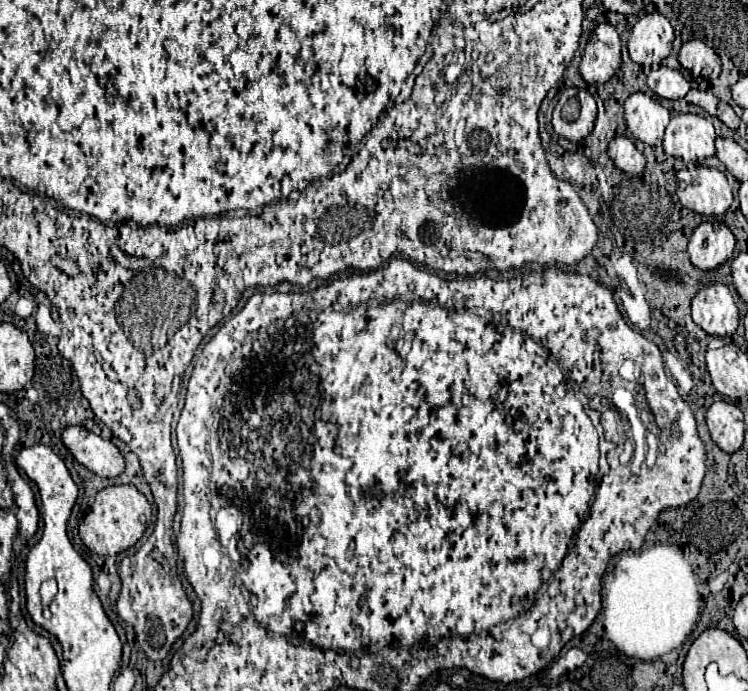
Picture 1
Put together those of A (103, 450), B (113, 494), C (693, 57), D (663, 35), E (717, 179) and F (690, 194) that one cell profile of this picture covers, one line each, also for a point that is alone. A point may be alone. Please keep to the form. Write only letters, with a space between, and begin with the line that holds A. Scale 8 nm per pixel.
A
B
C
D
E F

